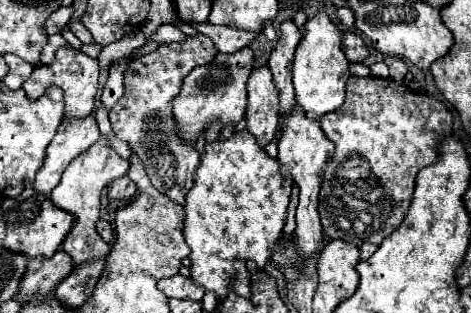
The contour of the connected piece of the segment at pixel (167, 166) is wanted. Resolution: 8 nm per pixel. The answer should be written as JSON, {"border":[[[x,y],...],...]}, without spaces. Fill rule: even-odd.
{"border":[[[199,34],[197,38],[185,38],[183,42],[171,42],[159,46],[155,52],[149,52],[141,58],[129,62],[125,70],[125,94],[109,112],[113,132],[131,144],[141,162],[145,164],[151,184],[167,194],[175,204],[185,204],[187,192],[195,184],[195,172],[201,164],[199,152],[195,146],[183,146],[175,138],[175,122],[171,118],[171,98],[179,94],[183,78],[201,64],[207,64],[215,56],[213,42]]]}

